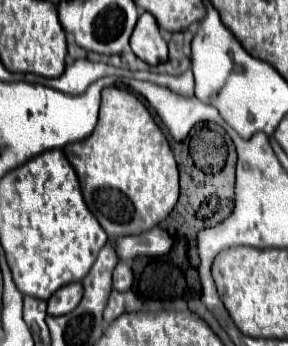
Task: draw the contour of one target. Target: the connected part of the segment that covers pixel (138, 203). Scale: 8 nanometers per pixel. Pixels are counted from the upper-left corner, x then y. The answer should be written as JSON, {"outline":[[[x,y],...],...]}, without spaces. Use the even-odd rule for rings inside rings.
{"outline":[[[106,87],[102,91],[100,117],[94,133],[84,141],[66,145],[64,155],[78,175],[80,189],[88,209],[98,219],[98,223],[108,233],[108,237],[138,235],[138,233],[144,233],[146,229],[156,227],[160,221],[164,221],[170,215],[170,211],[178,201],[178,191],[180,191],[178,167],[176,167],[172,149],[164,133],[160,131],[160,127],[154,123],[148,109],[128,91],[122,91],[118,87]]]}

